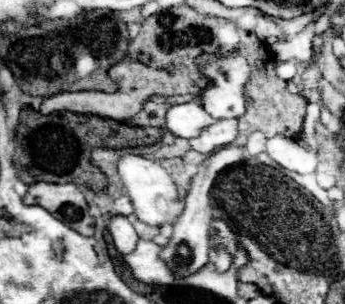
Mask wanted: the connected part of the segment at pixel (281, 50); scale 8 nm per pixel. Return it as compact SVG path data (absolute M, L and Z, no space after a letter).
M309 23L306 28L298 33L294 39L275 42L269 47L276 61L289 61L296 59L308 66L313 60L312 43L315 37L315 23Z

